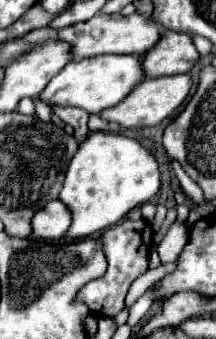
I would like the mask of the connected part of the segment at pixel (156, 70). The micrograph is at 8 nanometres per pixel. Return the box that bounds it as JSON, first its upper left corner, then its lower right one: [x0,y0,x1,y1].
[142,30,200,78]

